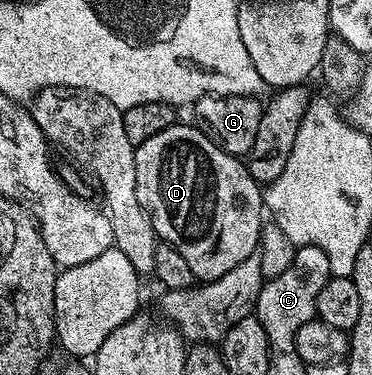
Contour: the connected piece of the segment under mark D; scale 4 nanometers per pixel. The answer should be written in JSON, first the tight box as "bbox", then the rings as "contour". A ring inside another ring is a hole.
{"bbox":[136,125,265,281],"contour":[[[176,125],[170,127],[161,133],[157,133],[153,137],[149,137],[149,141],[145,141],[136,146],[136,195],[140,206],[147,212],[147,217],[151,221],[151,228],[155,231],[155,234],[158,235],[158,238],[162,240],[166,246],[177,249],[177,253],[181,253],[181,257],[185,257],[185,261],[189,261],[189,269],[193,269],[196,280],[210,281],[219,279],[223,274],[229,273],[235,265],[240,265],[247,257],[257,251],[259,232],[262,231],[265,222],[264,192],[261,190],[260,184],[256,183],[253,176],[247,172],[247,164],[242,158],[225,153],[205,132],[200,131],[198,126],[190,126],[191,127],[182,127],[182,125]]]}

